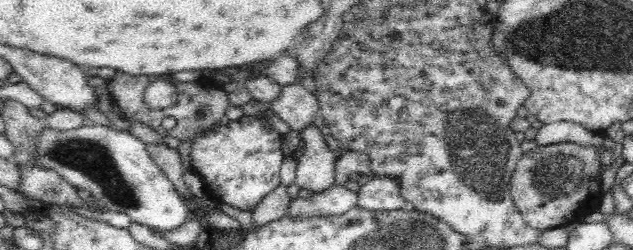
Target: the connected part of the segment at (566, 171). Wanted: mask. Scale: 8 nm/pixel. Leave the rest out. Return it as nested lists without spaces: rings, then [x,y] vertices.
[[[560,143],[560,145],[537,146],[530,152],[526,152],[517,168],[514,170],[510,194],[514,198],[518,211],[523,215],[524,221],[536,229],[550,229],[565,226],[584,216],[596,211],[598,203],[604,193],[601,192],[600,161],[597,147],[581,147],[574,143]]]

